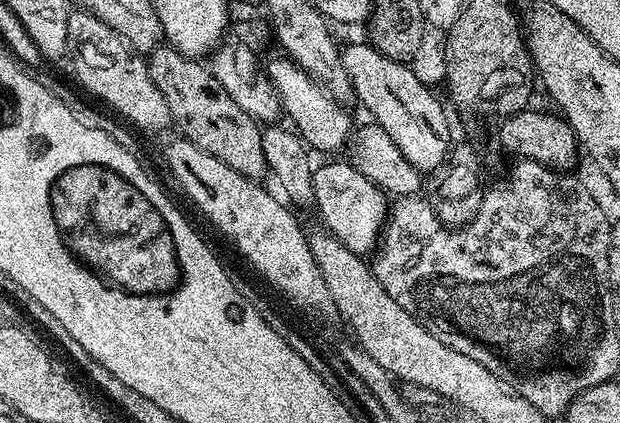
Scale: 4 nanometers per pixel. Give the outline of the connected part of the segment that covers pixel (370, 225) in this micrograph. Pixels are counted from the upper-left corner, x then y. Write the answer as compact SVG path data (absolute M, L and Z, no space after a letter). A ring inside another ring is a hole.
M351 163L324 164L312 174L314 208L324 219L323 227L336 236L354 254L367 257L375 253L390 211L389 201L379 186L353 168Z

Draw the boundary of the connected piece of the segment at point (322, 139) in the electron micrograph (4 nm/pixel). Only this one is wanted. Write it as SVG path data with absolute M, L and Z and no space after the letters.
M290 58L267 61L266 71L276 93L280 95L280 107L283 115L293 120L295 131L309 149L317 148L320 152L336 152L349 143L353 135L352 120L348 117L349 109L336 101L330 93L311 76L307 76Z

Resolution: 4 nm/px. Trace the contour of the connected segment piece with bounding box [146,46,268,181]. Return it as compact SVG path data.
M161 46L147 53L146 63L154 86L158 86L162 98L166 98L172 124L180 127L179 135L183 139L194 142L194 146L206 154L214 154L214 158L226 162L230 170L238 170L251 180L259 181L260 175L268 172L266 154L262 152L261 125L222 90L207 63L184 56L171 46Z

